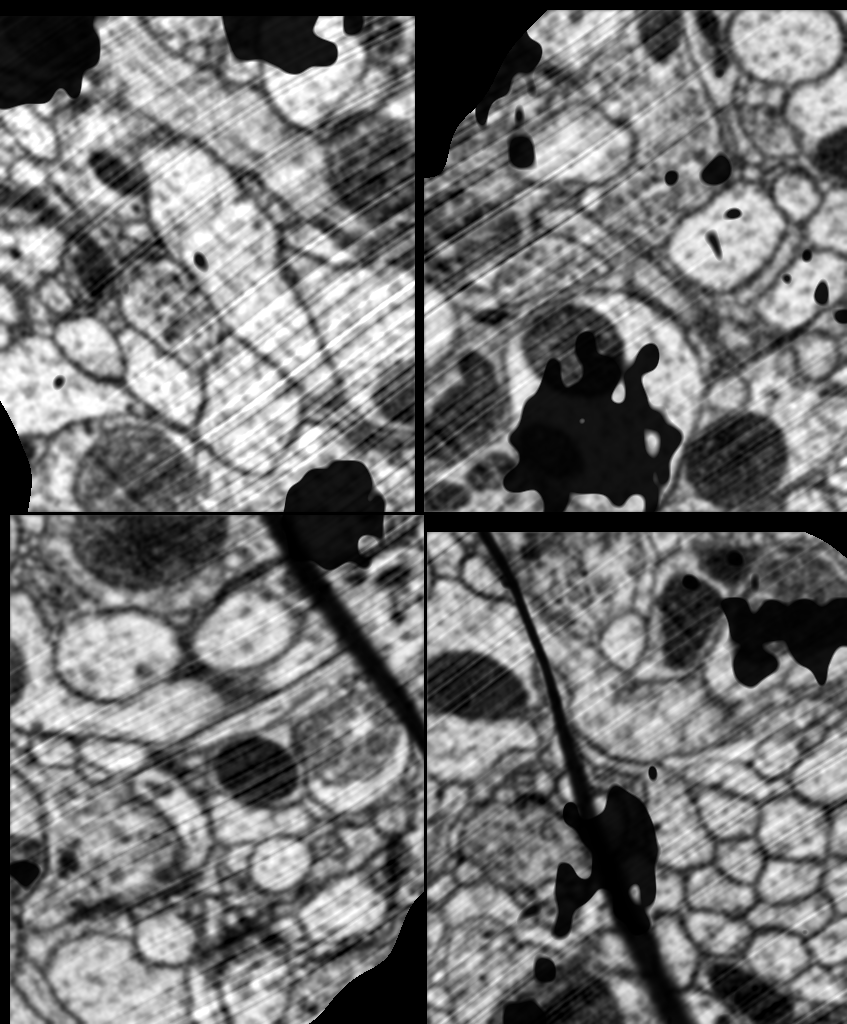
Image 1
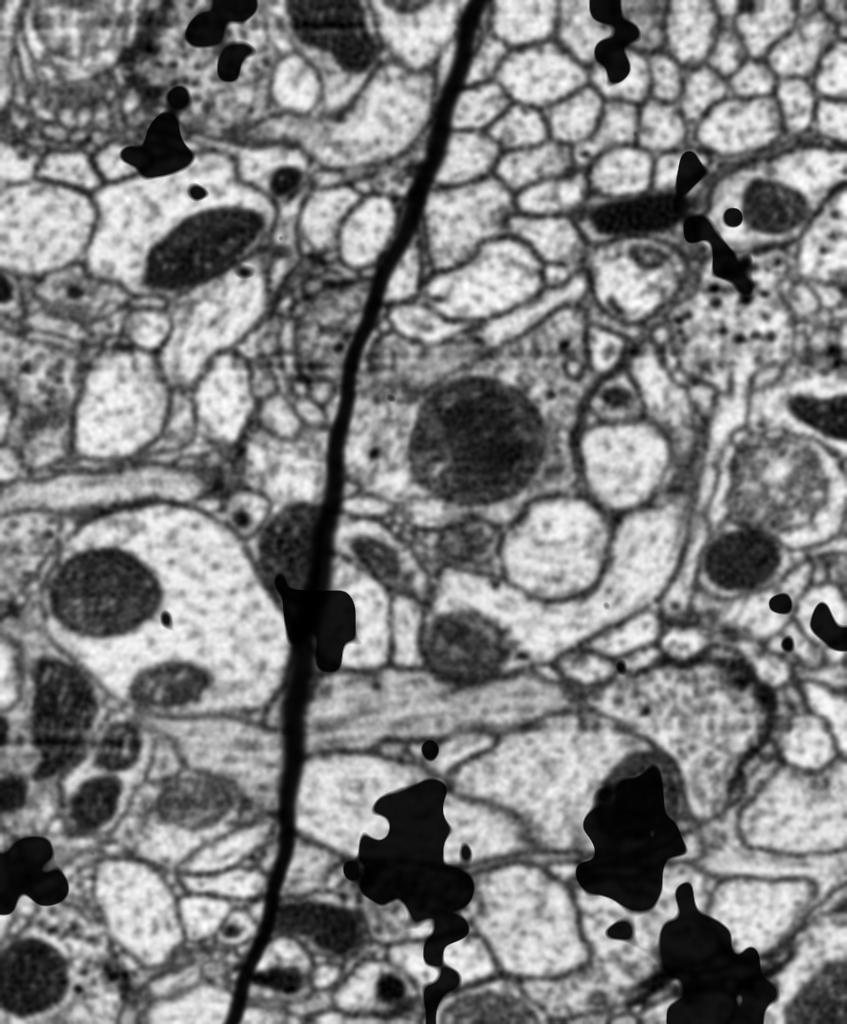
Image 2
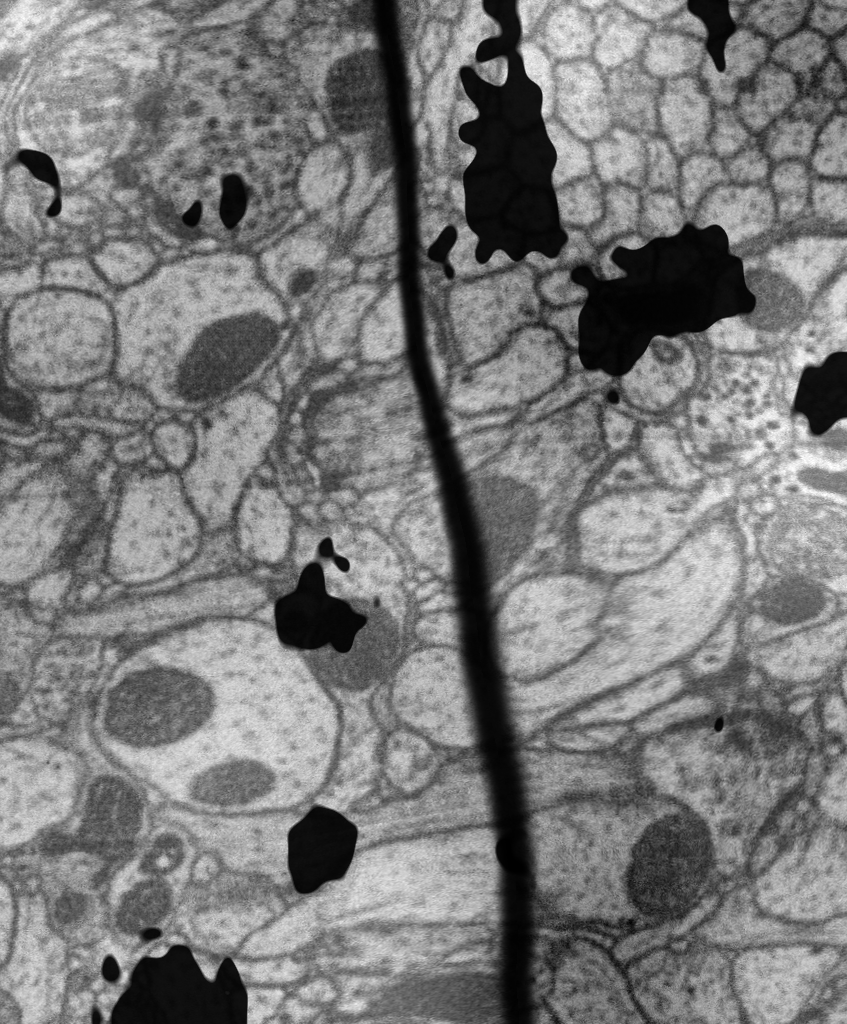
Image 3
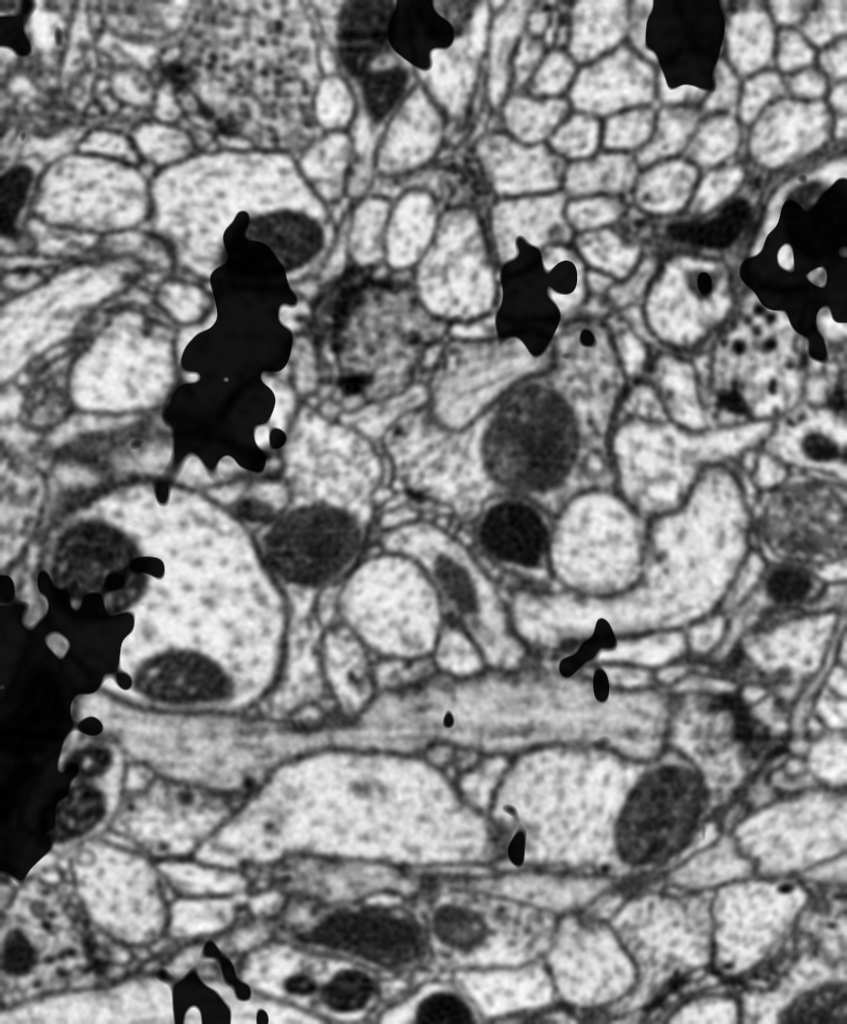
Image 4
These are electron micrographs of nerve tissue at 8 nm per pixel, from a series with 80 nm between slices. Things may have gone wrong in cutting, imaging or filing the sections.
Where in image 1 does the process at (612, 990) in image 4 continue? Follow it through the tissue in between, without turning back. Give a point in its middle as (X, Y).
(252, 412)

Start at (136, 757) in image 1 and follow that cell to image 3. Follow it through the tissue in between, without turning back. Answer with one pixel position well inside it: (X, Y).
(623, 706)

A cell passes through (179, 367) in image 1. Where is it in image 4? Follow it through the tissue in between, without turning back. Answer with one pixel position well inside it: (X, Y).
(497, 993)

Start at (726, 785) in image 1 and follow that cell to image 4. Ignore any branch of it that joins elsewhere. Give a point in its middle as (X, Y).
(554, 77)

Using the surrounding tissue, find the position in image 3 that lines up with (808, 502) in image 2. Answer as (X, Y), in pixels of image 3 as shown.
(845, 550)

